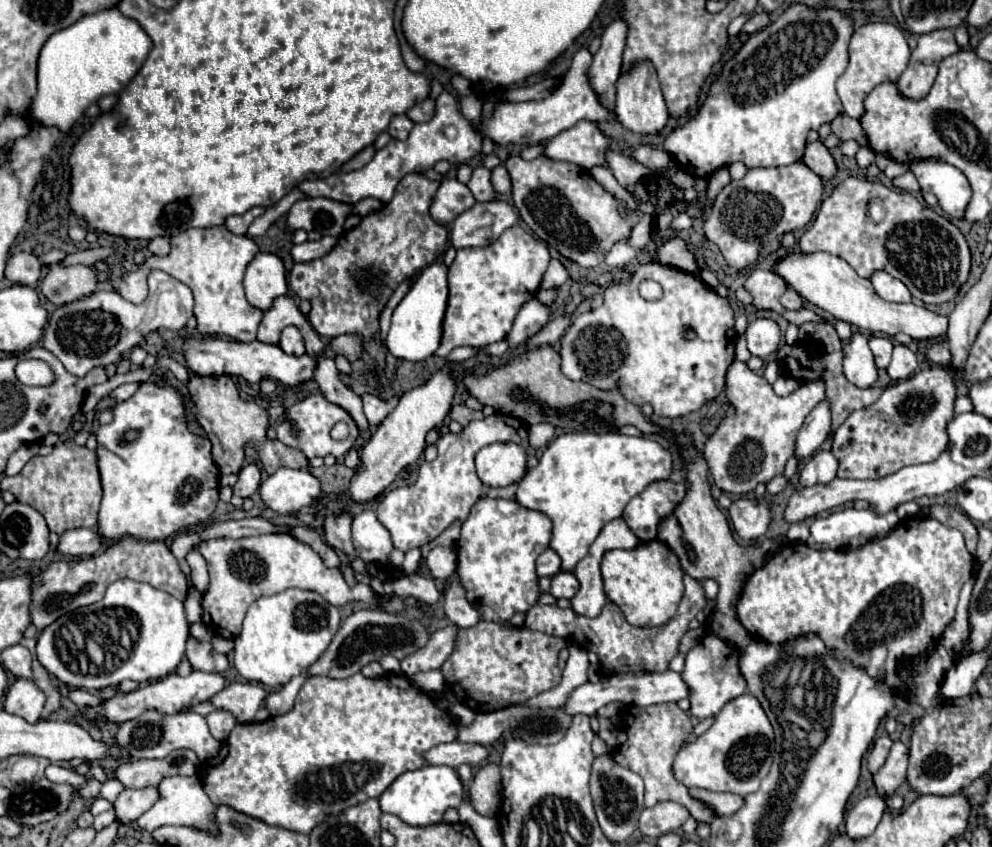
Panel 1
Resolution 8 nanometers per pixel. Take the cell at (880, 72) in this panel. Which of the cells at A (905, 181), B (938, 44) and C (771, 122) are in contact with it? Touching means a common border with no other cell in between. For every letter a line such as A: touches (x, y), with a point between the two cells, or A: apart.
A: apart
B: touches (906, 66)
C: touches (843, 72)

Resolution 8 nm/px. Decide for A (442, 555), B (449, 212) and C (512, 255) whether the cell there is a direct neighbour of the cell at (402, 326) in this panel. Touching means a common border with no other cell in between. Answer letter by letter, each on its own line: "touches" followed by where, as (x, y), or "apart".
A: apart
B: apart
C: touches (445, 311)

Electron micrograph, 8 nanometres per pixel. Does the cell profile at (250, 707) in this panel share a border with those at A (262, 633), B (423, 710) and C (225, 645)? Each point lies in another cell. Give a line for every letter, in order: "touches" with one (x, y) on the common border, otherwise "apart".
A: touches (261, 683)
B: touches (246, 722)
C: apart

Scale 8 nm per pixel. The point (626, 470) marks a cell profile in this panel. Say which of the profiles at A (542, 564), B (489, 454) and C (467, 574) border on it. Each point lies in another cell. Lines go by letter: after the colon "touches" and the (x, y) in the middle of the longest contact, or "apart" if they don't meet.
A: touches (557, 556)
B: touches (522, 476)
C: touches (539, 512)

